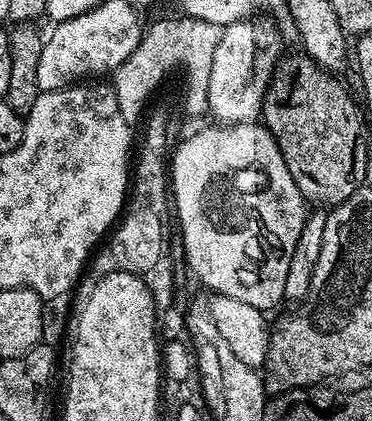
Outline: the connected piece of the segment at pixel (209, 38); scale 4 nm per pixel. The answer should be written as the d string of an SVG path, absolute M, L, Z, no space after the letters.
M186 16L179 18L161 18L153 23L141 35L141 43L127 56L127 60L118 70L112 71L111 89L119 100L119 112L123 112L123 120L131 128L142 121L146 113L145 101L164 84L165 78L181 73L185 81L185 110L189 114L205 114L207 100L207 84L211 78L211 60L215 56L215 48L221 39L222 27L207 23L203 19Z

